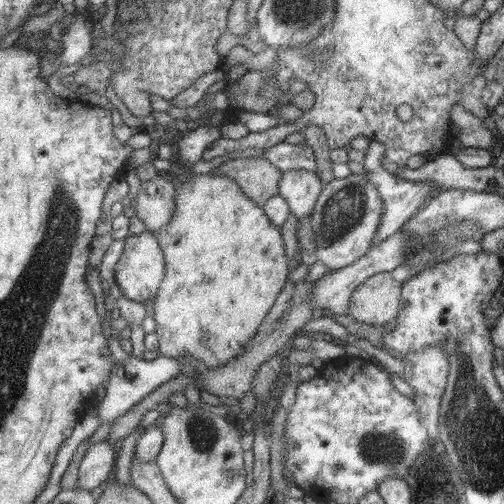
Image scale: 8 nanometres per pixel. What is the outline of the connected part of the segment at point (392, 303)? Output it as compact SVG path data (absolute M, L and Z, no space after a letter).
M390 273L372 275L352 292L350 315L372 326L394 322L400 310L401 286Z

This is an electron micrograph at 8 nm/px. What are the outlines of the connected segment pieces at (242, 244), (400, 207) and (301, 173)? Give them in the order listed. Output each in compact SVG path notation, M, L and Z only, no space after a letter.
M194 174L184 183L176 181L174 217L156 232L165 256L165 278L150 303L156 321L159 354L190 354L208 369L242 355L246 343L258 331L289 280L280 231L281 227L270 222L263 207L250 200L228 175Z
M372 141L370 148L364 152L366 156L364 156L362 165L366 168L366 171L363 173L363 176L368 182L372 182L378 188L380 198L384 200L384 213L380 217L380 225L376 229L376 235L374 235L374 239L370 243L370 248L374 248L374 246L378 246L378 242L382 242L384 238L388 238L394 232L398 232L407 220L422 208L429 199L429 194L434 189L434 186L431 185L432 180L422 180L422 182L406 181L386 170L382 165L382 158L385 156L385 147L380 142Z
M288 170L278 182L279 194L288 201L291 213L298 219L313 212L324 187L320 177L310 170Z

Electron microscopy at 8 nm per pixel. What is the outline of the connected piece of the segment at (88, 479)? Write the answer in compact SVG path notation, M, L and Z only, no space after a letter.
M107 439L90 446L79 466L78 487L92 492L98 491L98 487L106 482L112 470L114 472L115 451Z

